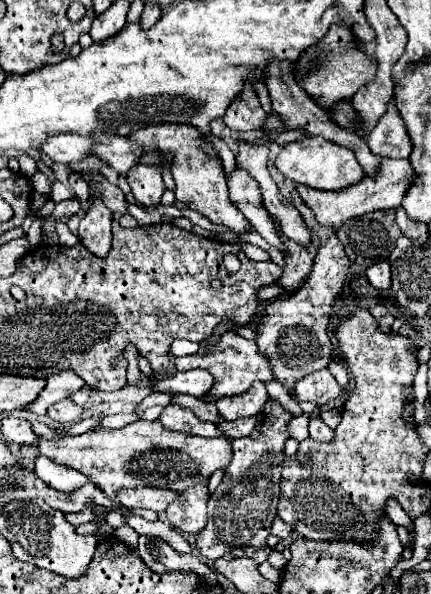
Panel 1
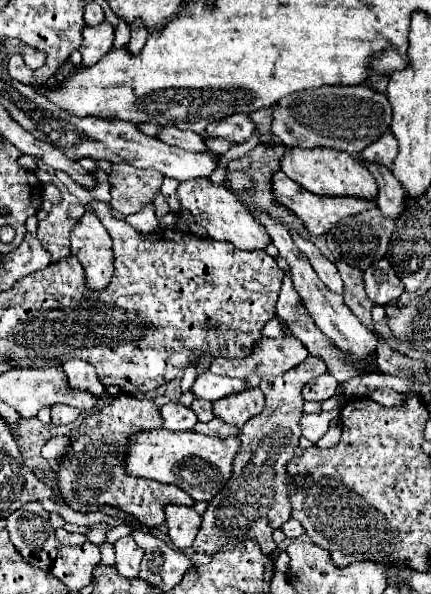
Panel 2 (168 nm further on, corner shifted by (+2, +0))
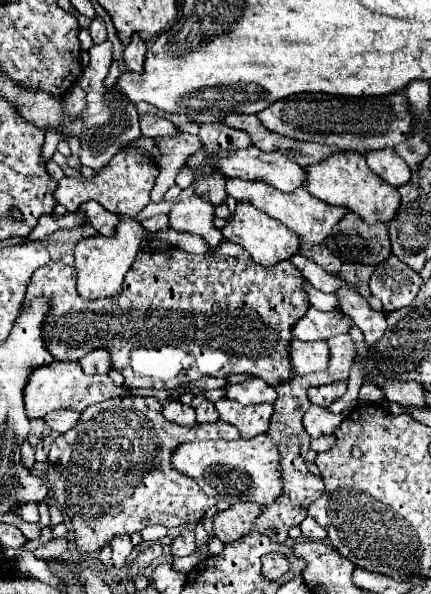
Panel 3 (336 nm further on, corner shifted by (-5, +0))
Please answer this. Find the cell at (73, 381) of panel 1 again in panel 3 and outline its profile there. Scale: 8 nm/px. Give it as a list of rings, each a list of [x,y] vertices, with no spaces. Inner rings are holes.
[[[97,348],[79,360],[85,374],[109,374],[111,354],[107,348]]]

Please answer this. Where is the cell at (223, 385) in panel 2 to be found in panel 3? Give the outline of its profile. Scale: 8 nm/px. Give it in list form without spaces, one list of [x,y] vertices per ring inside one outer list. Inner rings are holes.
[[[251,378],[251,380],[245,380],[243,384],[225,386],[225,390],[227,390],[229,400],[235,400],[243,406],[263,404],[263,402],[273,404],[277,398],[277,392],[273,390],[273,386],[265,384],[265,380],[261,380],[261,378]]]

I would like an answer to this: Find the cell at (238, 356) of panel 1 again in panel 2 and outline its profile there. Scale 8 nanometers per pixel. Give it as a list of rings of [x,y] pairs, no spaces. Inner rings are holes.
[[[280,336],[280,338],[262,338],[258,342],[254,342],[252,352],[244,358],[214,358],[208,366],[208,370],[212,374],[222,374],[222,376],[232,376],[232,378],[240,378],[246,382],[246,376],[256,374],[256,376],[282,376],[284,372],[288,372],[290,368],[298,366],[300,362],[304,362],[308,358],[308,350],[306,346],[294,338],[294,336]]]

